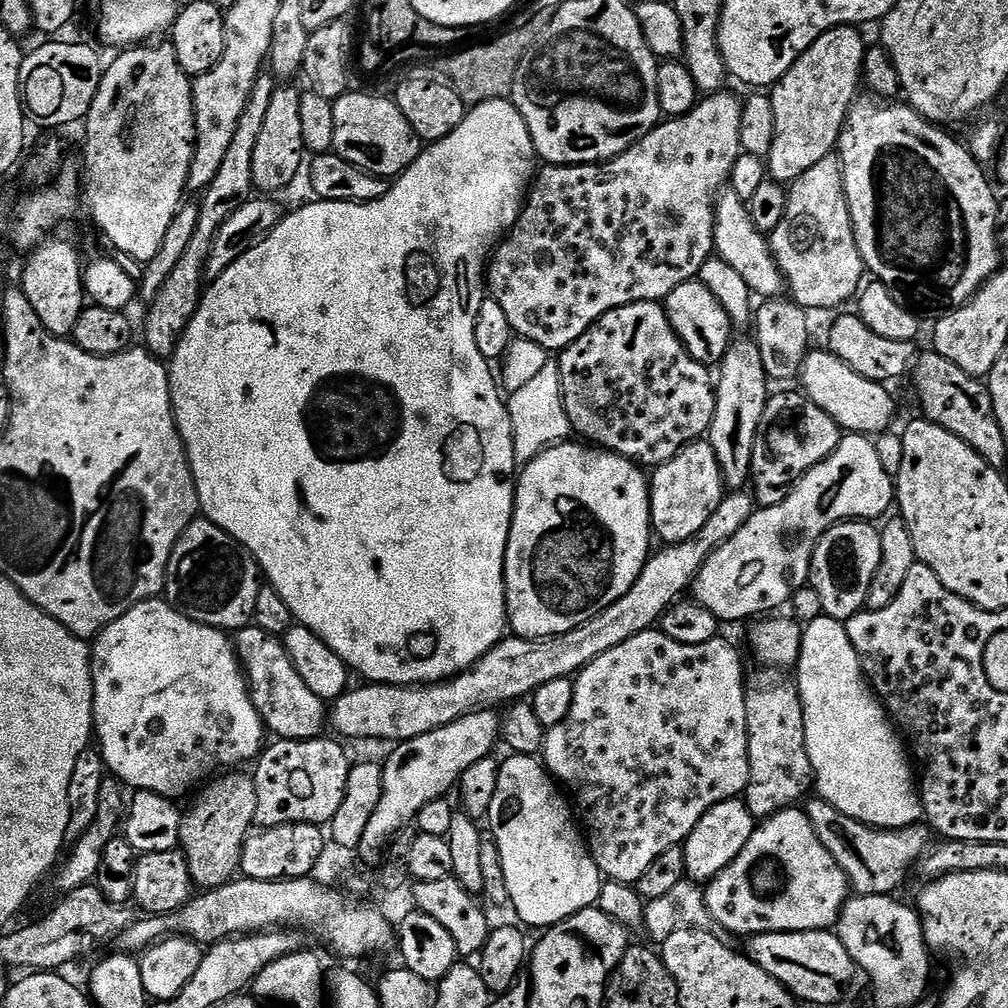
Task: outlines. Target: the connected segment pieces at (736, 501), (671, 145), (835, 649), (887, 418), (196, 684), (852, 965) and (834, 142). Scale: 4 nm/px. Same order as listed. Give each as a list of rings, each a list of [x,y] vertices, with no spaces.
[[[729,491],[718,510],[710,514],[710,522],[706,522],[706,526],[702,526],[694,538],[686,538],[686,542],[681,544],[661,547],[661,552],[653,551],[634,586],[630,586],[630,590],[626,590],[618,602],[594,614],[590,622],[582,622],[582,626],[574,626],[574,630],[566,630],[566,634],[554,634],[537,640],[509,635],[495,644],[473,668],[458,673],[451,680],[414,685],[368,682],[363,685],[365,688],[353,687],[331,705],[331,727],[336,727],[342,735],[352,740],[409,740],[430,734],[430,730],[450,726],[450,722],[471,712],[492,710],[497,707],[495,704],[508,706],[523,701],[546,686],[546,682],[554,682],[554,678],[575,677],[587,664],[594,662],[598,654],[606,654],[606,650],[622,646],[622,642],[626,642],[626,638],[634,638],[634,634],[655,629],[661,616],[691,589],[706,558],[710,558],[718,546],[734,538],[734,534],[742,530],[757,507],[751,491]]]
[[[721,90],[705,95],[684,116],[674,116],[651,128],[634,146],[630,146],[613,160],[598,164],[553,164],[544,166],[537,171],[534,183],[525,199],[524,207],[520,209],[520,217],[516,220],[511,232],[505,235],[490,257],[486,268],[486,288],[491,299],[498,301],[506,318],[510,318],[510,326],[517,337],[538,342],[538,346],[549,350],[563,350],[579,338],[584,332],[608,313],[611,305],[606,302],[606,278],[614,278],[618,274],[618,262],[628,262],[620,268],[620,298],[619,305],[636,304],[638,301],[662,302],[682,282],[695,279],[708,258],[715,251],[713,242],[714,224],[716,220],[716,202],[722,189],[732,179],[734,162],[742,155],[740,135],[742,134],[741,97],[736,97],[729,90]]]
[[[816,614],[808,625],[803,625],[800,660],[794,669],[794,679],[804,707],[806,754],[810,754],[814,788],[820,791],[817,792],[819,799],[842,810],[842,814],[874,828],[908,828],[921,823],[924,806],[917,781],[912,781],[905,741],[864,677],[860,655],[850,642],[845,621]]]
[[[809,351],[808,355],[804,357],[803,364],[800,365],[798,380],[799,383],[804,383],[802,385],[804,395],[809,400],[813,400],[822,410],[826,410],[826,414],[830,414],[830,418],[834,418],[834,422],[839,424],[845,433],[883,434],[893,427],[892,419],[896,416],[896,404],[892,401],[891,394],[887,392],[889,389],[876,380],[862,378],[854,370],[850,370],[850,366],[846,366],[846,362],[842,362],[830,351]]]
[[[153,598],[143,600],[138,606],[126,610],[126,614],[122,614],[122,618],[110,622],[110,626],[103,628],[94,637],[90,651],[92,653],[92,723],[94,725],[94,736],[97,741],[100,739],[98,751],[104,755],[105,769],[115,779],[119,780],[121,785],[128,787],[129,784],[132,790],[136,792],[153,792],[159,796],[164,796],[167,800],[176,802],[179,801],[179,796],[186,795],[191,788],[197,787],[196,789],[199,789],[209,778],[215,777],[225,770],[244,766],[240,764],[246,763],[247,760],[255,761],[265,747],[266,729],[248,693],[248,677],[244,674],[240,658],[236,654],[236,645],[230,639],[229,633],[186,618],[182,613],[176,611],[167,599]]]
[[[806,930],[805,932],[763,932],[747,937],[746,955],[759,968],[766,970],[797,1001],[808,1004],[836,1004],[852,992],[856,984],[856,963],[842,946],[832,930]]]
[[[849,26],[822,34],[771,89],[774,142],[766,157],[766,172],[771,179],[794,181],[837,151],[844,120],[862,88],[866,41],[860,32],[859,27]]]

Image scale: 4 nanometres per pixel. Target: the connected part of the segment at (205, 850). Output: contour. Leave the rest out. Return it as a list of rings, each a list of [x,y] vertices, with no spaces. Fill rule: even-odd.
[[[240,770],[223,773],[198,795],[196,802],[181,815],[179,847],[187,859],[193,883],[202,890],[227,884],[240,869],[241,852],[248,839],[258,808],[255,779]]]

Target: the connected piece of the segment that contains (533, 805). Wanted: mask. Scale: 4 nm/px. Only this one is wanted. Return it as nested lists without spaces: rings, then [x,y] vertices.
[[[512,754],[507,758],[509,760],[505,759],[500,765],[498,790],[494,790],[494,802],[490,802],[486,824],[494,834],[498,854],[502,854],[502,870],[506,874],[510,908],[516,911],[515,919],[521,925],[547,930],[599,901],[602,873],[588,850],[585,833],[573,809],[552,773],[535,756]]]

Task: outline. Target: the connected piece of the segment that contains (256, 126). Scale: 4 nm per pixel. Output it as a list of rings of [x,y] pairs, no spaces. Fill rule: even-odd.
[[[261,74],[254,82],[254,90],[246,102],[246,110],[242,110],[242,118],[238,120],[238,131],[230,141],[226,159],[222,161],[222,167],[218,169],[214,182],[210,182],[210,186],[205,188],[199,197],[198,230],[194,230],[194,238],[190,238],[190,246],[186,246],[186,254],[182,254],[182,259],[179,260],[178,266],[174,266],[170,278],[166,278],[162,290],[158,290],[156,297],[147,305],[148,317],[144,320],[142,344],[154,356],[171,357],[176,343],[200,305],[202,289],[206,284],[204,263],[210,254],[210,246],[214,246],[214,238],[218,230],[222,230],[222,222],[226,222],[226,218],[230,218],[230,214],[234,214],[238,206],[253,199],[254,146],[257,145],[258,137],[262,134],[262,125],[270,107],[270,98],[274,98],[277,87],[277,81],[268,74]]]

